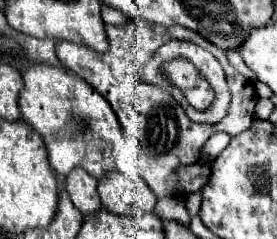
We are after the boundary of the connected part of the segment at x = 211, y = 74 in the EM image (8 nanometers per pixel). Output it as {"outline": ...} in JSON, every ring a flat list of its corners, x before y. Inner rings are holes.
{"outline":[[168,42,164,44,154,56,152,60,148,62,148,66,144,68,152,68,152,70,160,70,164,62,170,62,170,60,176,60,176,58,184,58,188,62,192,62,200,76,214,88,215,100,212,103,212,110,208,112,198,112,198,110,192,110,192,106,188,106,184,94,180,92,180,88,174,86,174,92,176,92,176,98,178,102,184,100,184,110,188,114,190,120,194,122,206,122,206,124,218,124,222,120,222,112,228,112,228,100,230,100,230,94,228,94,228,86,226,86,226,80,224,80,224,72,220,62,210,54,206,52,204,48,196,46,196,44,190,44,190,42]]}

